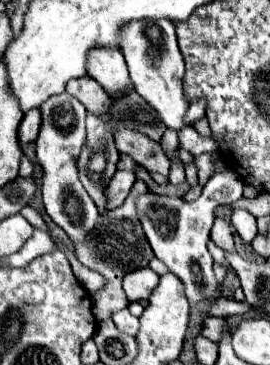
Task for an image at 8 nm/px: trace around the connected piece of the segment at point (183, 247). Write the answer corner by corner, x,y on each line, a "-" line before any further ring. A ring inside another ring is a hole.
222,170
216,172
208,182
206,188
202,190
200,198
194,202
182,202
182,198
170,198
170,196
160,196
154,192
146,192
138,196
136,208
140,214
142,228
146,232
146,238
154,250
154,256
166,264
166,268
178,276
184,284
184,294
190,304
202,302
202,300
212,300
220,296
220,286
212,270
212,256
206,248
206,242
210,238
210,230
214,224
214,208
220,204
230,204
242,198
244,184
240,176
234,170

